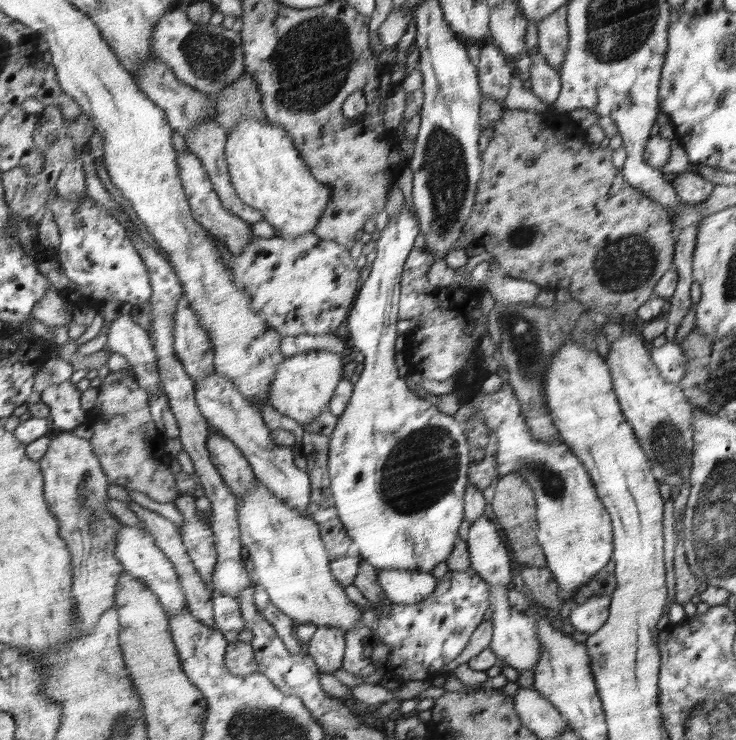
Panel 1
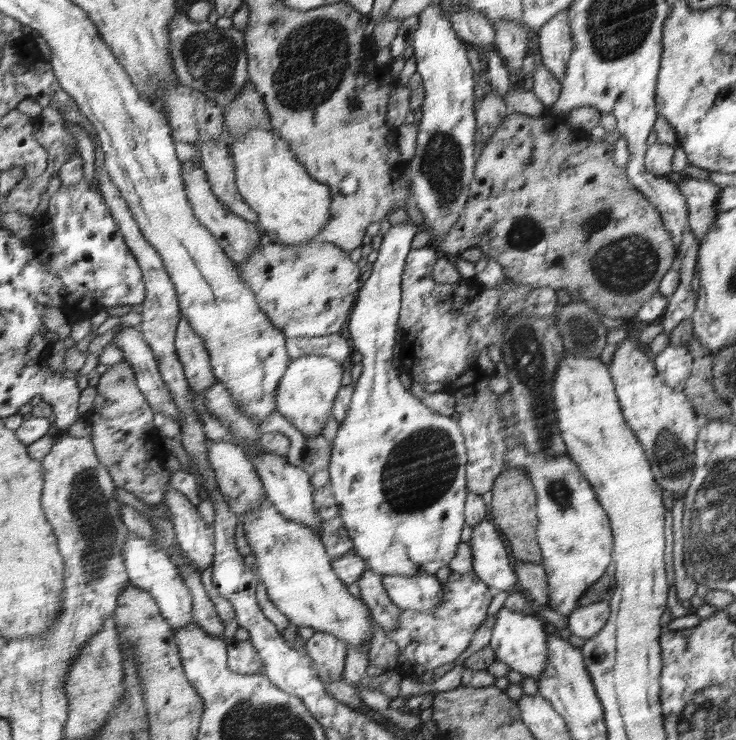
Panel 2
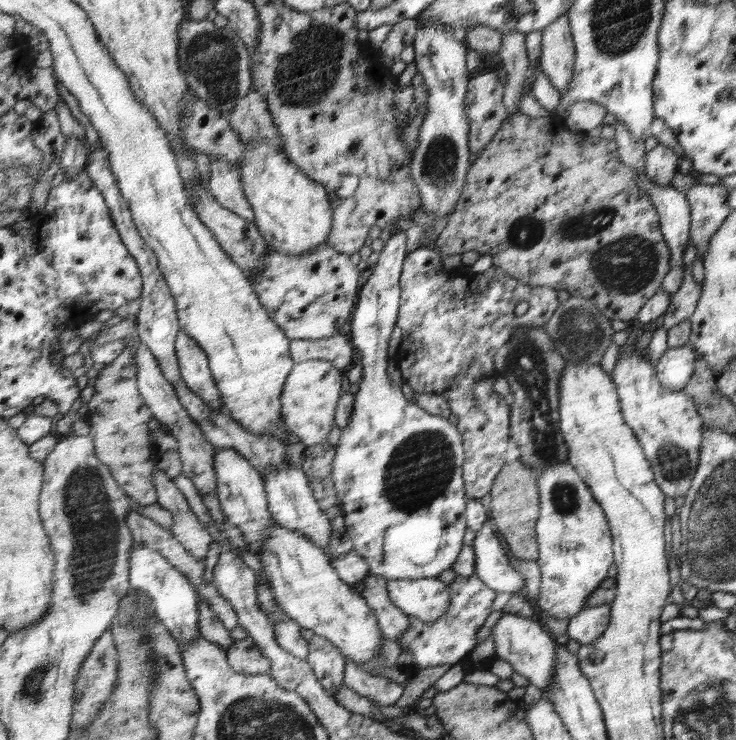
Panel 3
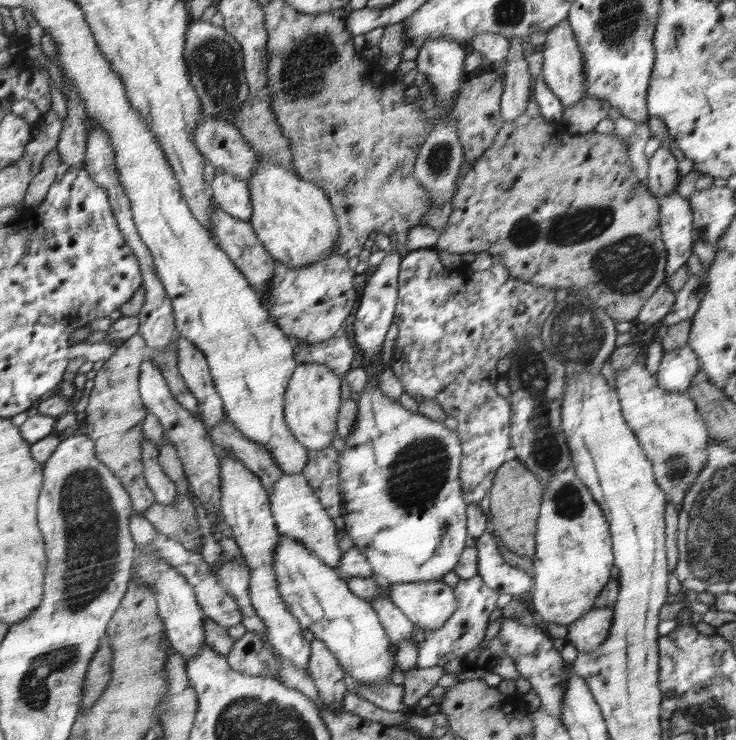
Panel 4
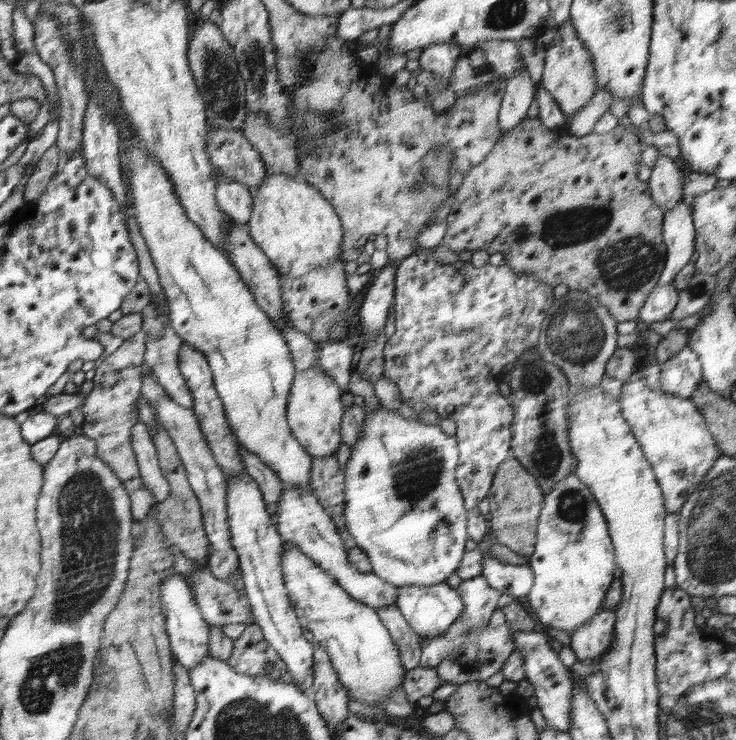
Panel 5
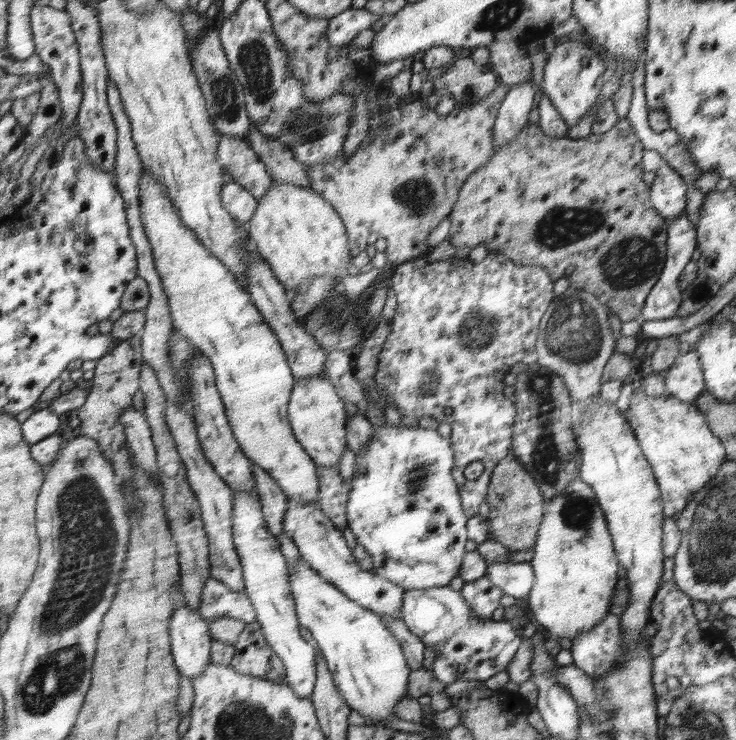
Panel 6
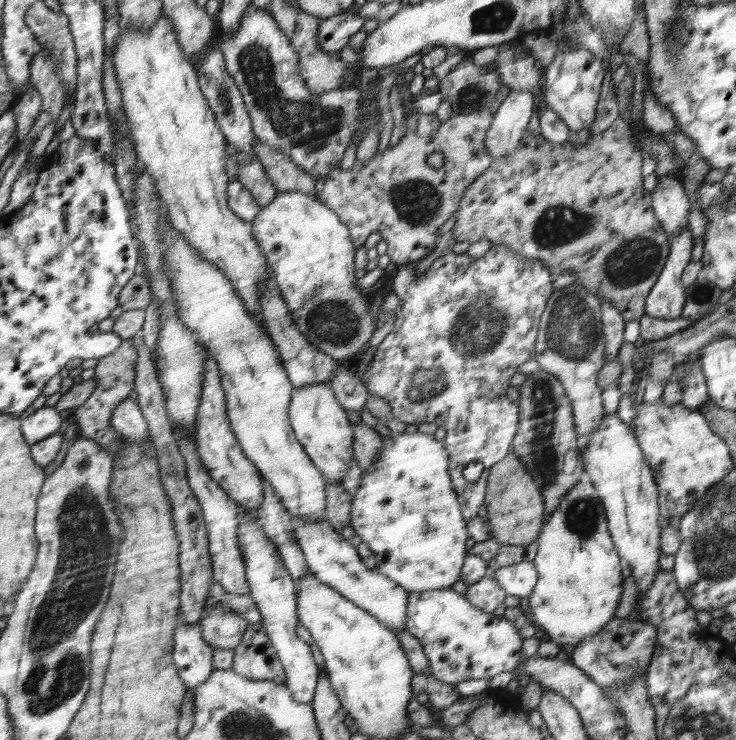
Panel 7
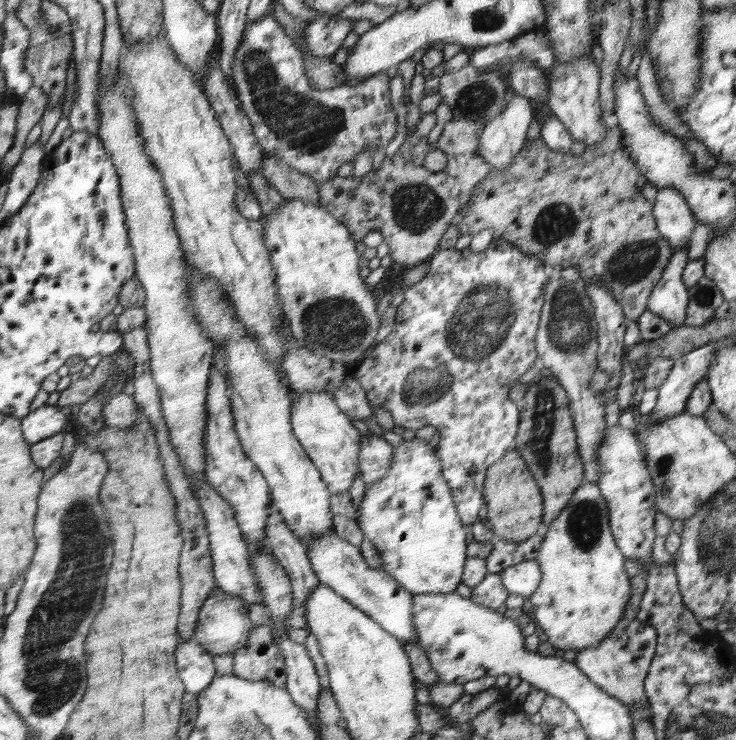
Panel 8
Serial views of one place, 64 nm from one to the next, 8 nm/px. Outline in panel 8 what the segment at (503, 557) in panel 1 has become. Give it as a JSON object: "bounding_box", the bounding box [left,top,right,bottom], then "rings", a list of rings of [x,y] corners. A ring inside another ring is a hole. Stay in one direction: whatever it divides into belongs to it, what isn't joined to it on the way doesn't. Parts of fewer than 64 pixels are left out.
{"bounding_box":[500,560,543,597],"rings":[[[525,560],[524,562],[508,567],[500,573],[503,577],[503,584],[508,592],[529,597],[538,590],[542,582],[543,572],[539,562],[536,560]]]}

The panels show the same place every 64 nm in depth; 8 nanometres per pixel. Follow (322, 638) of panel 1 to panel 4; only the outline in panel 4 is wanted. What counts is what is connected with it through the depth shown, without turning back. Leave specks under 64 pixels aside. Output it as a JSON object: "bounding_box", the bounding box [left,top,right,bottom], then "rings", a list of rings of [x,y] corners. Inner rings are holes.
{"bounding_box":[308,637,346,711],"rings":[[[314,637],[310,641],[311,658],[308,669],[315,679],[319,696],[324,699],[324,705],[330,711],[342,709],[342,699],[346,695],[346,685],[343,680],[344,669],[340,667],[338,659],[332,655],[332,651],[324,645],[322,640]]]}

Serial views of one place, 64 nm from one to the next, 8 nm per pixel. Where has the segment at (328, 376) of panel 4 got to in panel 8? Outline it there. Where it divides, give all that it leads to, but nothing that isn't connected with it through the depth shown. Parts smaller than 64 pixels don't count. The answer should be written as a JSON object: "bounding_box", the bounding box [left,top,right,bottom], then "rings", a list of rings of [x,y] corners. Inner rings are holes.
{"bounding_box":[291,392,360,496],"rings":[[[304,392],[291,406],[291,428],[315,467],[323,475],[323,481],[334,496],[348,495],[354,477],[360,471],[358,432],[350,424],[348,416],[339,409],[338,402],[328,392]]]}

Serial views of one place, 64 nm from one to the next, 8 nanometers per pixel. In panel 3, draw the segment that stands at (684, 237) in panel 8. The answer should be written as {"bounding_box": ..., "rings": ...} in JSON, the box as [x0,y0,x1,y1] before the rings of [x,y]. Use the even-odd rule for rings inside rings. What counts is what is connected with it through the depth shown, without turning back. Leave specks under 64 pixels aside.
{"bounding_box":[644,144,680,187],"rings":[[[658,144],[646,153],[646,161],[644,161],[645,175],[652,183],[656,183],[660,187],[670,185],[676,172],[678,172],[679,162],[680,160],[672,148]]]}

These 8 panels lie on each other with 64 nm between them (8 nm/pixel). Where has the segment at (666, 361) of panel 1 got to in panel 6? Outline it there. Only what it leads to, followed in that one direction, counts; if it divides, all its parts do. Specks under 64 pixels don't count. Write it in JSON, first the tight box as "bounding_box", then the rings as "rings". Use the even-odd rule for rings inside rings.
{"bounding_box":[663,351,705,402],"rings":[[[695,351],[679,354],[663,377],[665,395],[684,402],[697,402],[705,389],[699,355]]]}

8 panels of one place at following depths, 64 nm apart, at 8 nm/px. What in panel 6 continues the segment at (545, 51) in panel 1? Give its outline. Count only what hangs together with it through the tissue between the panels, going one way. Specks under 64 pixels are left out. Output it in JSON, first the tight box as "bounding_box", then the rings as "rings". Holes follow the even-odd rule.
{"bounding_box":[540,37,604,126],"rings":[[[564,37],[557,39],[556,48],[546,61],[540,88],[550,98],[552,106],[566,124],[572,126],[580,122],[580,119],[588,114],[588,110],[592,110],[592,106],[598,102],[600,90],[603,90],[603,74],[604,66],[600,58],[596,58],[594,49],[587,46],[584,41],[569,41]]]}

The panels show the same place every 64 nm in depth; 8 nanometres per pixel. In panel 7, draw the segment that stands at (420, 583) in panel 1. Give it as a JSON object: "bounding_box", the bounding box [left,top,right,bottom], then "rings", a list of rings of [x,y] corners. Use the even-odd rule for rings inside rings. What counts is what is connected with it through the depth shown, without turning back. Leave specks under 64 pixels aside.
{"bounding_box":[405,588,522,684],"rings":[[[454,588],[410,592],[405,630],[422,644],[432,675],[446,684],[492,678],[498,672],[515,672],[520,662],[522,638],[514,623],[476,608]]]}

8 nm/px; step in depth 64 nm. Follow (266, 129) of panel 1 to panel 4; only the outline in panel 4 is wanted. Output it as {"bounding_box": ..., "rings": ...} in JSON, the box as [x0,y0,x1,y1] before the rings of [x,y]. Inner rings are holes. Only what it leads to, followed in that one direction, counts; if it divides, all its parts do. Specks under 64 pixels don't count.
{"bounding_box":[247,156,340,267],"rings":[[[259,156],[254,175],[247,186],[254,205],[250,224],[271,253],[272,260],[302,267],[334,251],[340,236],[340,226],[334,205],[320,185],[304,180],[294,169],[287,169],[279,160],[266,161]]]}

